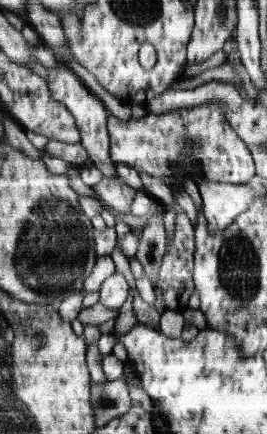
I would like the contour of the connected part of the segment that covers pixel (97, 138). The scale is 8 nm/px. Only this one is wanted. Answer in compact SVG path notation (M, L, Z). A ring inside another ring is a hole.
M64 64L59 66L59 70L48 69L48 79L46 84L50 88L50 94L54 100L66 105L66 108L70 110L70 113L76 118L76 126L80 130L80 143L86 149L89 163L94 167L97 167L102 171L103 177L118 177L116 173L116 162L110 159L108 151L110 151L110 144L112 143L108 139L108 130L106 129L106 123L109 123L108 111L104 109L102 101L96 99L82 83L80 79L68 71L68 67Z

